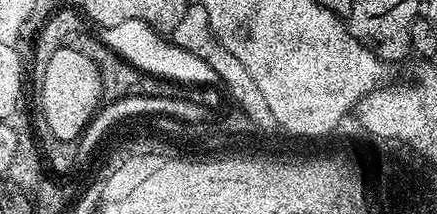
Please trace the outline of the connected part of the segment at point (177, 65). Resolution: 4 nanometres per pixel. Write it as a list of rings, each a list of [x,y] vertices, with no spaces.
[[[129,20],[100,31],[99,39],[111,51],[142,71],[183,85],[216,85],[217,75],[202,58],[187,52],[160,31],[139,20]]]

